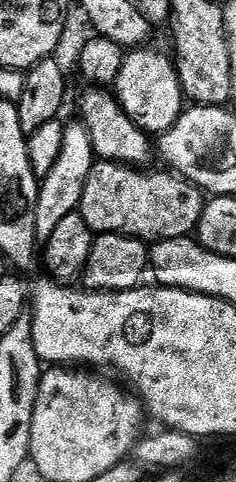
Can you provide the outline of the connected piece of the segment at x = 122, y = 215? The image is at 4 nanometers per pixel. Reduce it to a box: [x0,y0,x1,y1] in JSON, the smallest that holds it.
[80,163,204,242]

